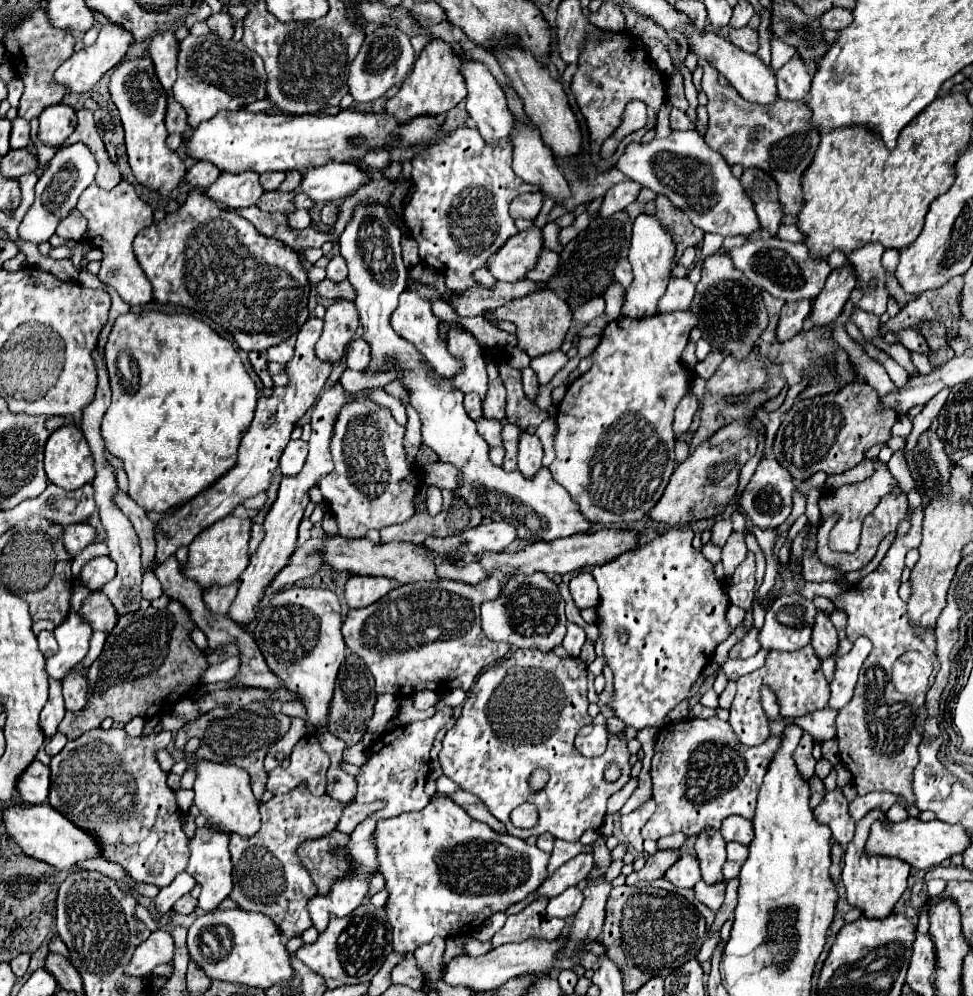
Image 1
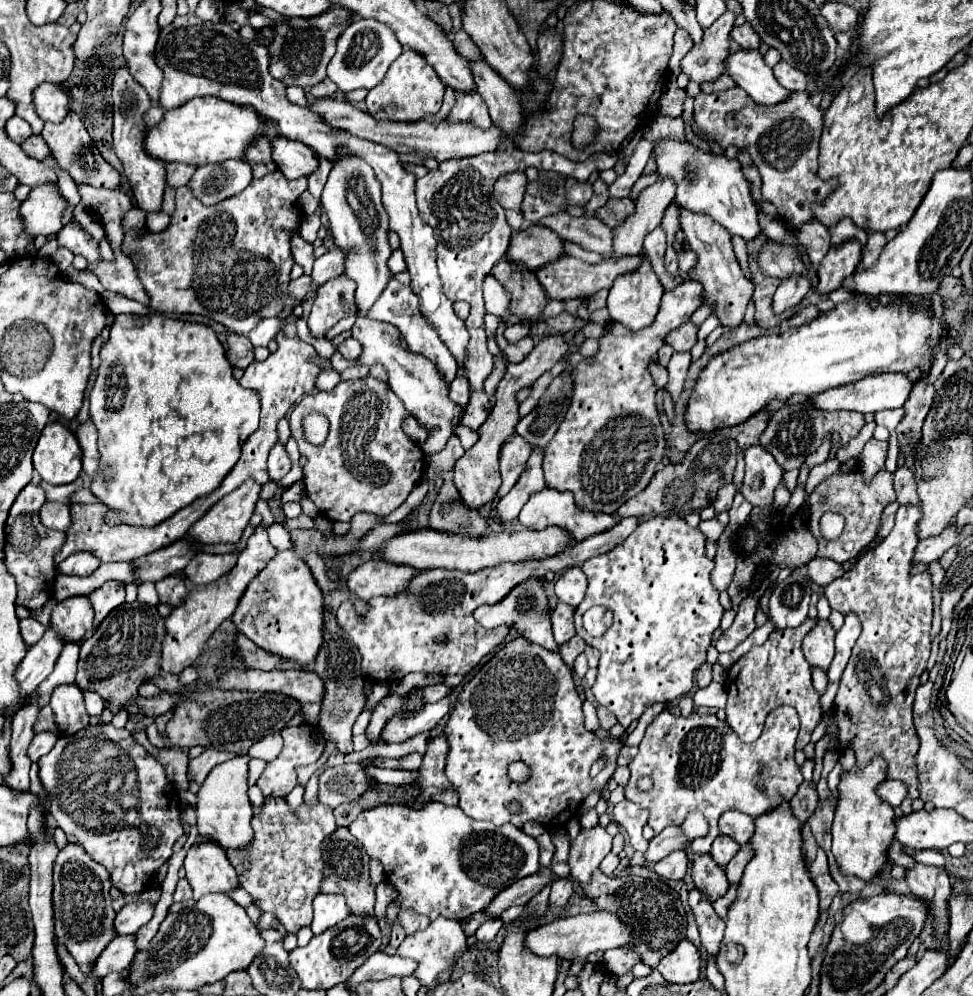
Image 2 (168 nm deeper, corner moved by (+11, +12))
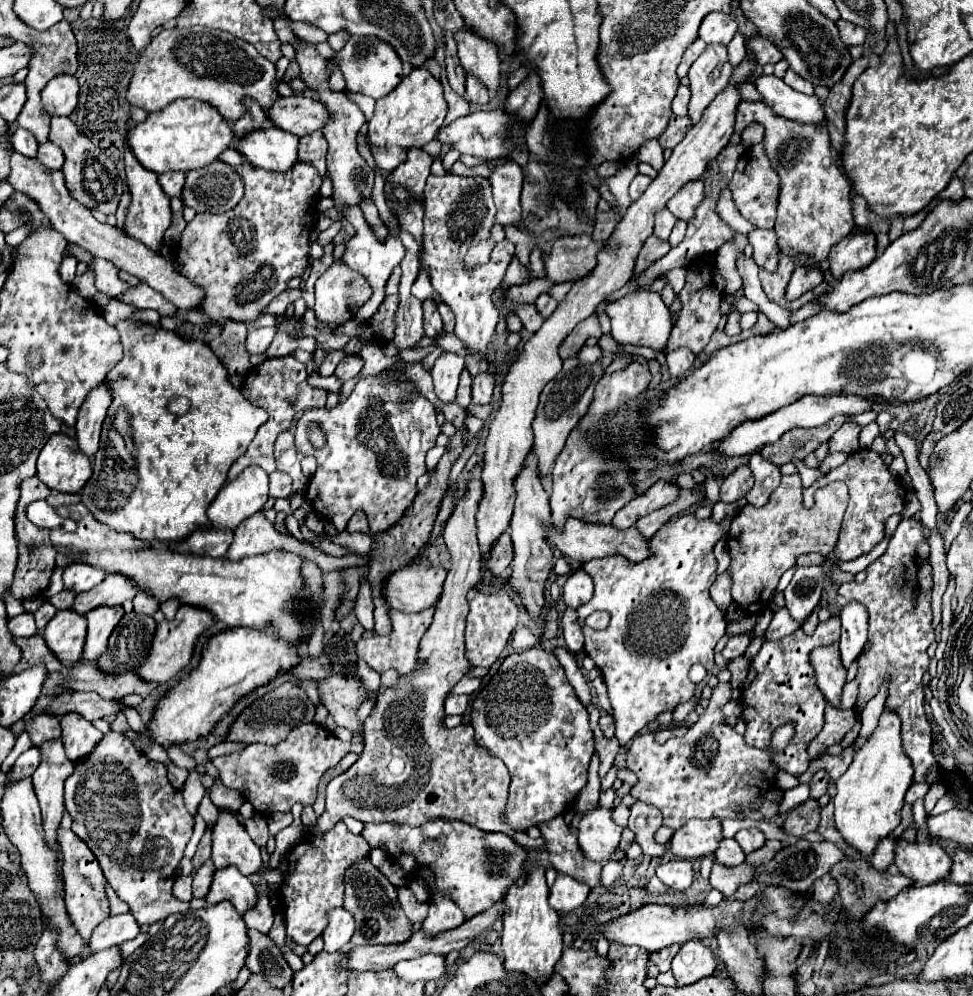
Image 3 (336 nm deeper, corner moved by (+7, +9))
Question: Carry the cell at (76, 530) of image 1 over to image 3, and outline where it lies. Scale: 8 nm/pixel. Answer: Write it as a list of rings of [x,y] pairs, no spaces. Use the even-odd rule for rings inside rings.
[[[33,501],[25,509],[31,523],[43,529],[73,529],[75,523],[71,519],[63,519],[47,501]]]

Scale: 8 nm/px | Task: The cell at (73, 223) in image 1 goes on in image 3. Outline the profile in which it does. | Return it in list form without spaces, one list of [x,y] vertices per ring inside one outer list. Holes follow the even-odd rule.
[[[95,259],[93,269],[95,269],[95,277],[97,277],[97,281],[95,281],[97,289],[101,293],[109,295],[111,299],[121,299],[121,295],[131,289],[129,283],[125,283],[125,281],[119,279],[117,267],[115,265],[109,265],[109,261]]]

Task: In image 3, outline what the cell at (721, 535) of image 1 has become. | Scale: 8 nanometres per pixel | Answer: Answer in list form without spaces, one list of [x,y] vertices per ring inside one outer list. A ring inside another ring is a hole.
[[[749,465],[737,467],[733,473],[729,473],[721,483],[721,501],[733,503],[739,497],[745,497],[753,487],[753,473]]]

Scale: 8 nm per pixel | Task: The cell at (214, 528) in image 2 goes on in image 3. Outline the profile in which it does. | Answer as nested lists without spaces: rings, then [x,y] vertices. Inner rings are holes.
[[[247,467],[239,477],[225,483],[207,515],[213,529],[235,529],[245,517],[263,509],[269,499],[269,479],[259,467]]]

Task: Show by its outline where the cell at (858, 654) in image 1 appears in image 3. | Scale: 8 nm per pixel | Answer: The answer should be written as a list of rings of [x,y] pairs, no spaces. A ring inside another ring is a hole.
[[[851,601],[841,609],[839,617],[843,623],[841,641],[839,641],[841,659],[843,665],[849,667],[861,655],[863,645],[867,641],[867,609],[861,603]]]

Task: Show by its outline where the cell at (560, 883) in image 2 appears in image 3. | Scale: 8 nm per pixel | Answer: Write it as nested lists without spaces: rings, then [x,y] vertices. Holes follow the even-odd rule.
[[[559,873],[549,891],[549,905],[559,915],[567,915],[585,903],[589,891],[591,891],[589,885],[573,879],[565,873]]]

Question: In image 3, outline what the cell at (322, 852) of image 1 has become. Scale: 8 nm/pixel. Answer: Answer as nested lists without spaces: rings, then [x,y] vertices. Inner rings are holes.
[[[369,859],[353,865],[353,869],[349,869],[349,873],[345,875],[345,883],[347,885],[345,885],[343,907],[349,913],[353,913],[357,921],[357,929],[351,937],[351,945],[373,945],[373,943],[385,943],[385,945],[395,943],[397,945],[397,943],[405,943],[411,939],[413,923],[405,917],[403,909],[399,907],[395,887],[389,883],[385,875],[381,875],[377,867],[371,865]]]

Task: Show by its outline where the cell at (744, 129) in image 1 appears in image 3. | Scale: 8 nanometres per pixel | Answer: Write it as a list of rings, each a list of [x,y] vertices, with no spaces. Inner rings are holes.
[[[743,101],[737,109],[735,131],[741,133],[753,121],[765,127],[763,143],[773,167],[781,177],[781,197],[775,223],[781,253],[789,257],[799,253],[811,257],[815,263],[821,263],[827,259],[829,249],[855,227],[851,213],[851,185],[839,169],[837,157],[833,155],[827,127],[797,125],[785,117],[777,117],[763,101]]]

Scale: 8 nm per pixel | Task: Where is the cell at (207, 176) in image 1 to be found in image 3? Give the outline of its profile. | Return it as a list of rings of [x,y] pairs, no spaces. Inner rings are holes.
[[[169,171],[169,173],[159,175],[159,185],[161,185],[161,189],[169,197],[179,197],[181,195],[181,189],[183,189],[183,183],[185,183],[185,175],[183,173]]]

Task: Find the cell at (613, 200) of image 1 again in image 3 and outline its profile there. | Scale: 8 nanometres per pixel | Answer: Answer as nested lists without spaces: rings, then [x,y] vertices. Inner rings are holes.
[[[637,173],[637,175],[635,175],[635,179],[631,181],[631,189],[629,189],[629,193],[631,193],[631,199],[635,201],[637,197],[641,197],[641,193],[643,193],[643,191],[649,187],[649,183],[651,183],[651,177]]]

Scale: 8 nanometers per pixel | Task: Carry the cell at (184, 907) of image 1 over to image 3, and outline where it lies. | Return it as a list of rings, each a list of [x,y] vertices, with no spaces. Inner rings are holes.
[[[205,861],[203,867],[193,875],[193,895],[195,897],[205,897],[209,887],[211,887],[211,881],[213,881],[213,873],[215,873],[215,867],[213,867],[213,861]]]

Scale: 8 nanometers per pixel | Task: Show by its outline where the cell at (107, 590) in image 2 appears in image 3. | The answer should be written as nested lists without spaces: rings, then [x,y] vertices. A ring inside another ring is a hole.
[[[101,607],[93,609],[93,613],[87,613],[87,635],[85,635],[85,647],[83,647],[83,661],[97,663],[97,659],[107,651],[107,639],[111,631],[117,627],[117,623],[123,617],[121,607]]]

